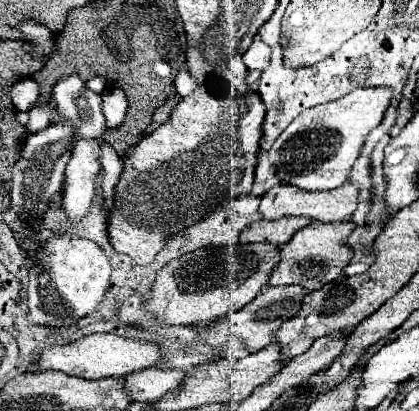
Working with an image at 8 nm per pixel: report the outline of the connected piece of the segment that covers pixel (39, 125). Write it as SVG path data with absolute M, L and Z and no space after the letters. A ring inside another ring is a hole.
M48 101L46 105L40 105L40 107L34 107L30 109L30 121L26 125L26 129L30 133L36 133L36 131L42 131L50 125L50 115L52 115L52 109L56 109L56 103L54 101Z

